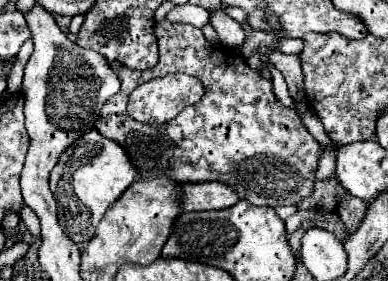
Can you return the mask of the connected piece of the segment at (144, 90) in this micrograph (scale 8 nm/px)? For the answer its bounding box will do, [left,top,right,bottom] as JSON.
[127,74,205,124]

